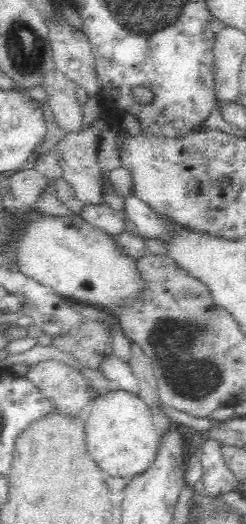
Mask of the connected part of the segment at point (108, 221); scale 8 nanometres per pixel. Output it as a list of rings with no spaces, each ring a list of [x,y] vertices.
[[[83,202],[79,216],[87,221],[91,226],[113,235],[124,231],[122,213],[114,210],[106,202],[97,204],[96,202]]]

